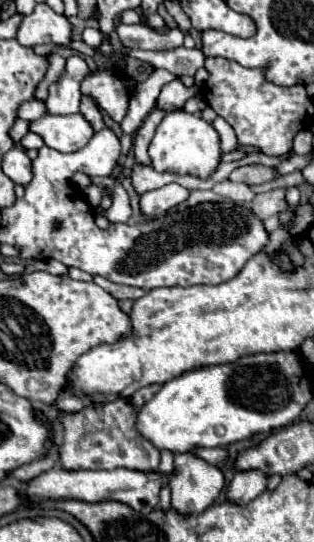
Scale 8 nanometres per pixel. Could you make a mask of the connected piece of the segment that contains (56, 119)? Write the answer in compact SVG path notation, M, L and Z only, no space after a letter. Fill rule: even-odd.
M47 112L43 118L29 122L29 130L41 136L45 146L65 154L83 148L93 136L91 126L87 126L87 120L81 114L61 116Z

